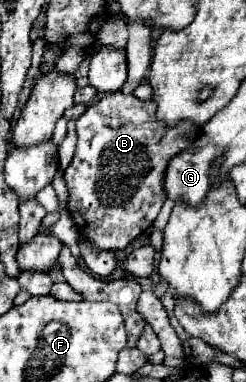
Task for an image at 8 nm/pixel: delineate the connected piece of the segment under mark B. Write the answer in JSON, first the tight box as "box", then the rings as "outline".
{"box":[65,92,199,250],"outline":[[[113,92],[93,102],[75,122],[77,148],[71,164],[65,170],[65,182],[69,190],[67,210],[71,212],[81,238],[93,242],[97,250],[123,250],[129,242],[151,228],[167,198],[163,190],[163,176],[171,156],[191,146],[199,136],[199,126],[195,122],[183,120],[177,122],[177,126],[167,126],[157,120],[155,112],[157,104],[153,100],[139,100],[133,94],[125,96],[121,92]]]}

